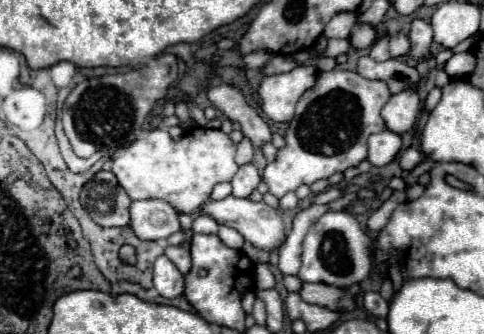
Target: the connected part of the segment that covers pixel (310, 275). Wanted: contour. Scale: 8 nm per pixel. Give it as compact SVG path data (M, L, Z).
M346 212L324 214L304 238L302 268L298 278L302 282L322 282L336 288L360 284L372 272L372 240L360 228L358 220Z

